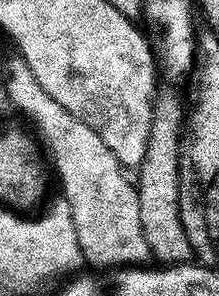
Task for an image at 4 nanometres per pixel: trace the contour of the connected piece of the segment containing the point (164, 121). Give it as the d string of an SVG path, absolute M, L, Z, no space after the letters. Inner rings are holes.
M161 94L154 100L154 108L153 108L153 121L152 127L149 130L149 146L145 149L145 157L144 160L141 162L141 166L138 168L137 174L137 196L139 197L139 221L143 225L143 235L147 240L148 249L150 254L160 262L163 263L170 263L170 262L182 262L186 260L191 253L190 245L188 240L186 239L185 231L183 231L183 227L181 225L179 213L178 213L178 193L179 193L179 185L181 182L181 176L179 176L179 153L181 157L181 143L179 147L179 125L183 123L183 117L181 121L181 109L179 107L178 99L173 95L163 95Z

